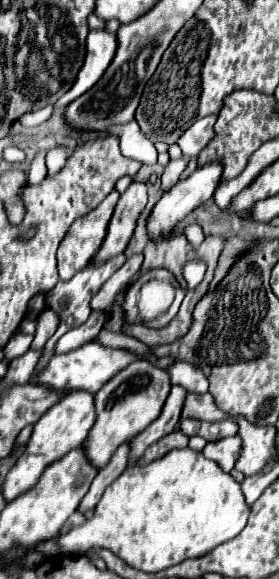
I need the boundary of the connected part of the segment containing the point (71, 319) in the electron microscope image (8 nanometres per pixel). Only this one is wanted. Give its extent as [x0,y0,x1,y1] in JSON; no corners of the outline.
[36,253,126,371]

